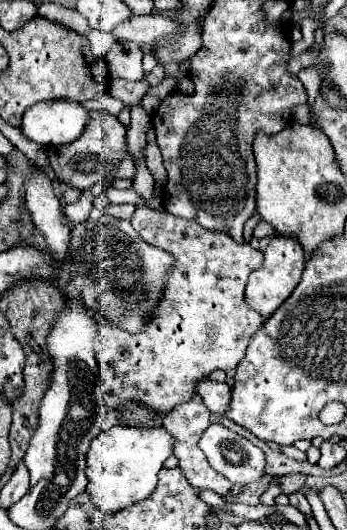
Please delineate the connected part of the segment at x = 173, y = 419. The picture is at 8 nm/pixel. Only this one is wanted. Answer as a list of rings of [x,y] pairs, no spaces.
[[[192,397],[192,401],[188,401],[188,403],[178,405],[176,409],[172,409],[172,411],[164,417],[162,427],[170,429],[170,433],[172,433],[174,439],[176,439],[176,443],[174,443],[174,455],[178,457],[180,469],[182,469],[184,477],[188,479],[188,483],[190,483],[192,487],[212,489],[212,491],[216,491],[220,497],[234,499],[234,497],[238,497],[240,493],[244,493],[244,485],[238,489],[238,487],[236,487],[234,483],[230,483],[228,479],[220,477],[220,473],[216,473],[216,471],[208,465],[204,453],[198,449],[198,439],[200,439],[200,435],[204,433],[204,429],[210,425],[210,421],[212,421],[212,413],[210,413],[208,409],[204,409],[204,405],[202,405],[202,401],[200,401],[198,397]]]

